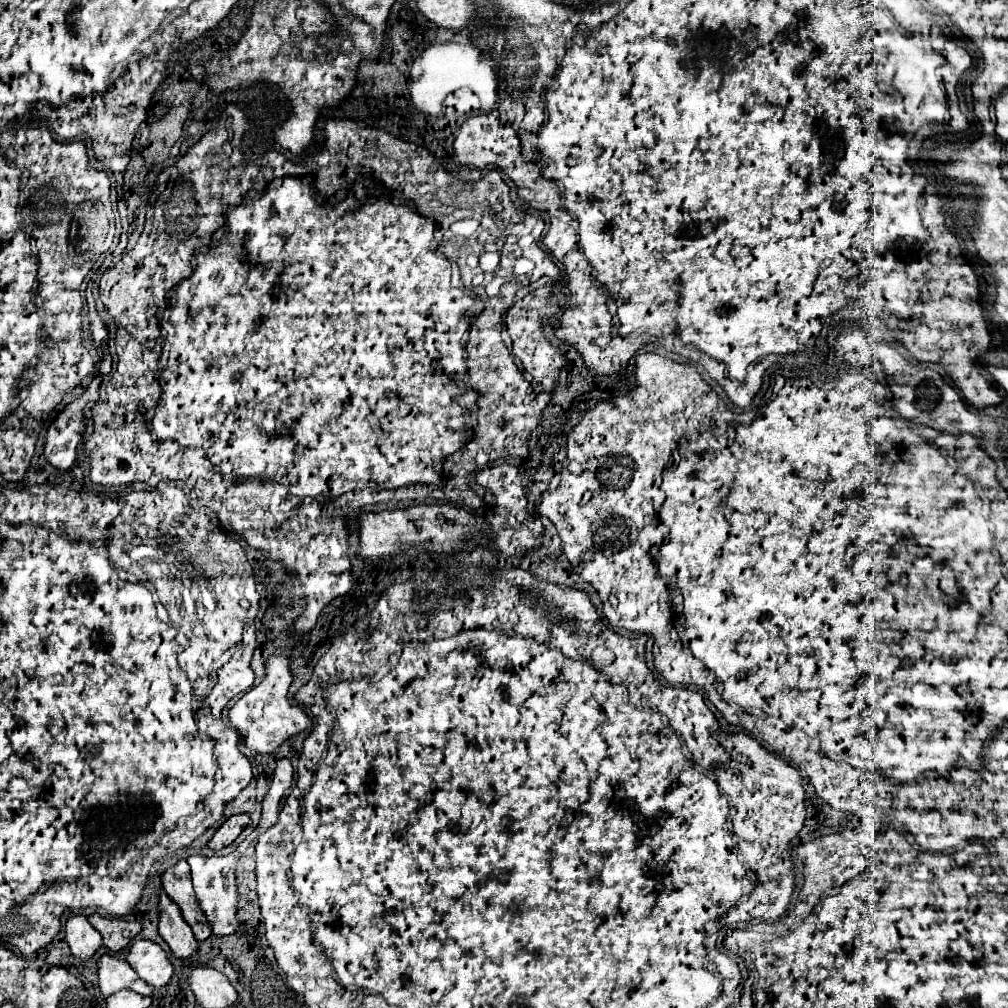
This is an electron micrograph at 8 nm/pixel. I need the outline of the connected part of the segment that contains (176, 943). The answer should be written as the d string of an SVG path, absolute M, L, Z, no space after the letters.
M160 892L158 896L158 934L164 938L164 942L170 946L172 954L176 958L188 958L196 952L196 938L192 934L190 924L182 918L180 908L168 900L166 892Z

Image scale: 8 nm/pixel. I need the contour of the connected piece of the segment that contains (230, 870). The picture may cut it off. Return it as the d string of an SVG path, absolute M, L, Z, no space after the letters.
M232 852L232 854L226 854L226 856L188 856L188 864L192 868L192 882L194 882L194 890L196 890L196 896L198 896L198 904L204 912L204 916L208 918L208 924L212 928L214 934L218 936L226 936L226 934L232 934L238 926L236 922L236 896L238 896L238 890L236 890L236 884L234 884L234 872L236 872L236 860L238 860L238 852Z

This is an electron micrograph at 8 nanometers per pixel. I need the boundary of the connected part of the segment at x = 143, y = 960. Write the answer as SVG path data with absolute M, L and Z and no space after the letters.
M136 938L124 958L134 972L146 980L150 986L164 986L172 978L172 964L166 952L152 940Z

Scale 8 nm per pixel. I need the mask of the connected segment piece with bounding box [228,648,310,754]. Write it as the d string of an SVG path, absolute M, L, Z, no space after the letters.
M276 648L274 654L264 662L264 680L254 688L248 690L228 712L230 726L244 736L244 744L260 754L274 752L286 738L292 734L302 732L310 726L310 718L298 706L292 706L288 700L288 688L292 682L290 674L290 652L292 648Z

